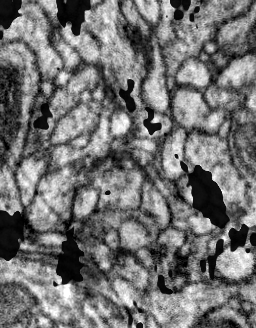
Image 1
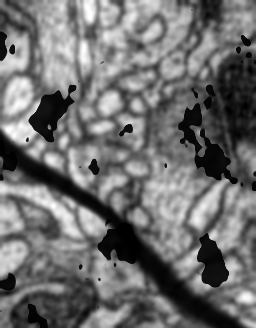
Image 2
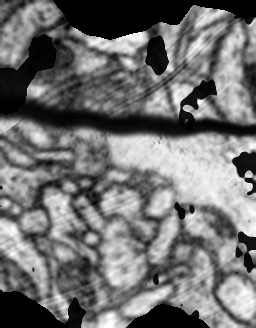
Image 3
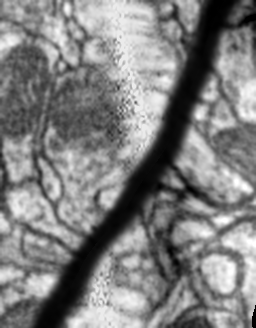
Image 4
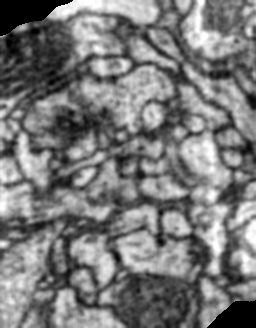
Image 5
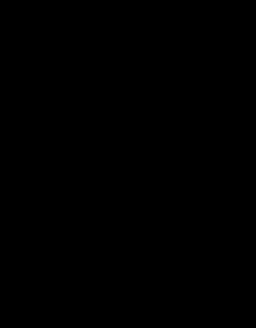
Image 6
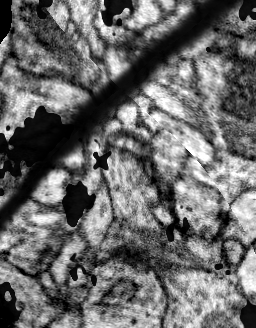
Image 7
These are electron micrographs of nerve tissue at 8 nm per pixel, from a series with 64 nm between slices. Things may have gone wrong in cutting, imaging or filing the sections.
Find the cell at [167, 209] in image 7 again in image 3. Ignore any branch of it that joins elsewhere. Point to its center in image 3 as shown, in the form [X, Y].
[252, 221]

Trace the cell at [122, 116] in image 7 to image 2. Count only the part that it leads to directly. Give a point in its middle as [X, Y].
[103, 128]

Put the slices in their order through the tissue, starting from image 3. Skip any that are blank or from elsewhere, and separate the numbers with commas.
3, 2, 4, 5, 1, 7

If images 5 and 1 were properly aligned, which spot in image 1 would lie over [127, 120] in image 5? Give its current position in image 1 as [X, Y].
[83, 171]

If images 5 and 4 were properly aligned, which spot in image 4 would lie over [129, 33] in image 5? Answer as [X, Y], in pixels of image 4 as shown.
[24, 207]

